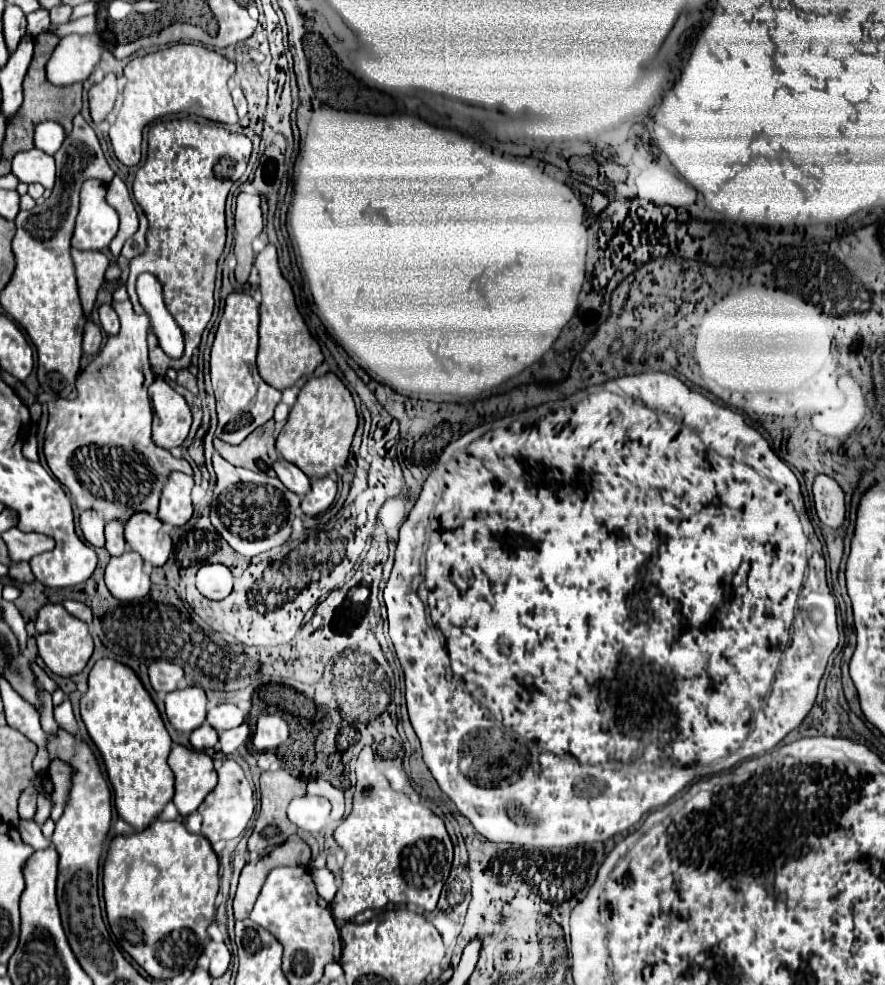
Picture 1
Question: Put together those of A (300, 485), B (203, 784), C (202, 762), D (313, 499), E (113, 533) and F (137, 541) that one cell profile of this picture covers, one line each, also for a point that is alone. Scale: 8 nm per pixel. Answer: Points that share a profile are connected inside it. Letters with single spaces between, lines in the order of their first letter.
A
B C
D
E
F

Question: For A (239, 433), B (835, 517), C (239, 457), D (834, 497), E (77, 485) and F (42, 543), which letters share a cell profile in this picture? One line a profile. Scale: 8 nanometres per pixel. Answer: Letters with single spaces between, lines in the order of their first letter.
A
B D
C
E
F

